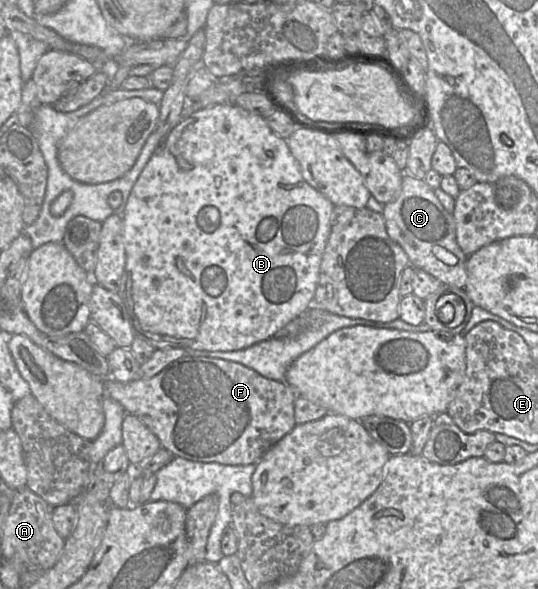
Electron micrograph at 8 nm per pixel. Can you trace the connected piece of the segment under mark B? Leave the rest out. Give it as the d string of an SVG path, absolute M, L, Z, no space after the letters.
M218 104L197 110L193 113L184 113L178 124L158 141L153 154L141 171L128 196L128 200L122 214L126 266L121 279L119 293L117 294L125 303L134 336L146 341L155 349L181 348L206 351L241 350L270 339L276 334L276 332L314 304L314 295L318 284L320 265L331 232L333 209L334 205L323 194L315 190L304 180L300 171L300 166L290 152L287 142L272 132L263 117L247 112L234 104Z

